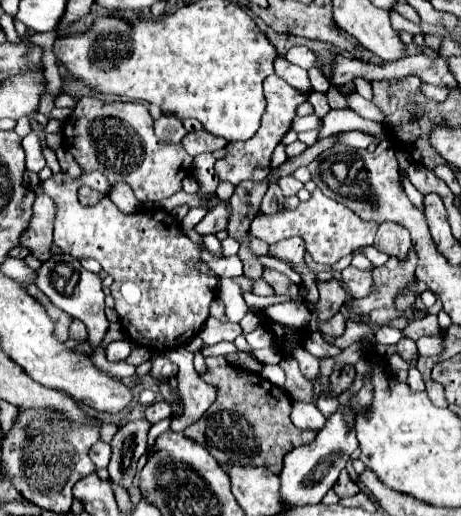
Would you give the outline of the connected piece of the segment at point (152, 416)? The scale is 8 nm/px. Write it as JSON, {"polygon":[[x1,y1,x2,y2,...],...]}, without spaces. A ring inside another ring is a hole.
{"polygon":[[163,400,153,402,153,404,149,404,149,406,145,408,145,418,147,418,151,424,155,424,155,422,159,422,159,420,165,420,165,418,169,418,169,416,171,416,171,408,169,408,169,404,163,402]]}

